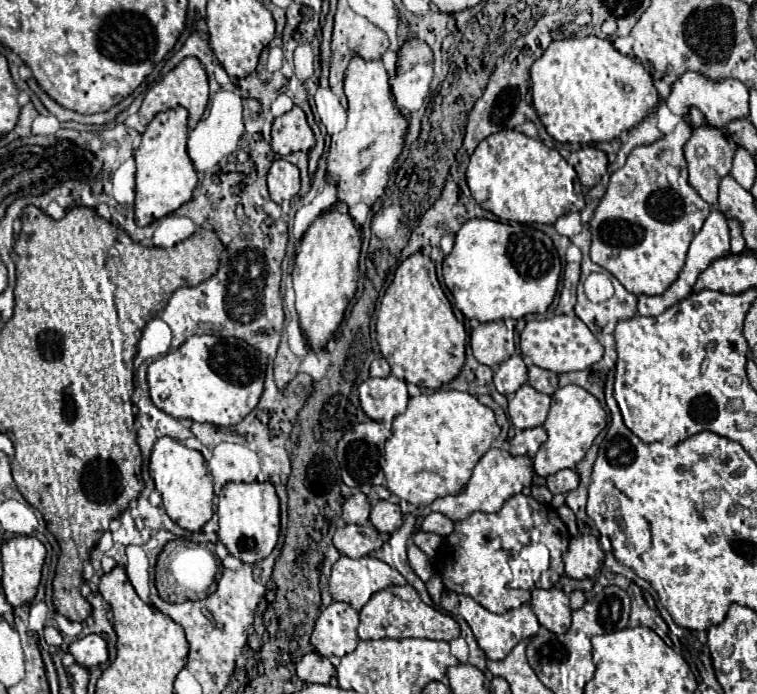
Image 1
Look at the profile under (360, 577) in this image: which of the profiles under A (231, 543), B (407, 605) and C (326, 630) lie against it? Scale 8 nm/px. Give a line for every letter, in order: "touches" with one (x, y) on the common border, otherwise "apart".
A: apart
B: touches (380, 590)
C: touches (347, 603)

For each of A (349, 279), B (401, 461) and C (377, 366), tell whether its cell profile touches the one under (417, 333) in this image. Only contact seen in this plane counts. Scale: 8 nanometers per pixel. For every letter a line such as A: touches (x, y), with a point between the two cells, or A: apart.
A: apart
B: touches (433, 389)
C: touches (388, 363)

